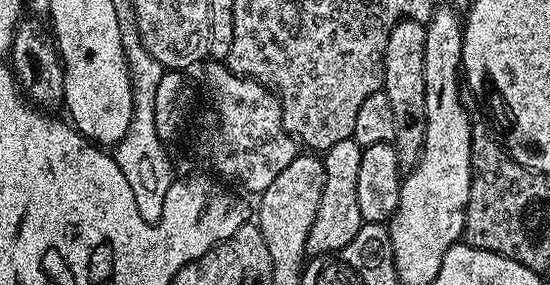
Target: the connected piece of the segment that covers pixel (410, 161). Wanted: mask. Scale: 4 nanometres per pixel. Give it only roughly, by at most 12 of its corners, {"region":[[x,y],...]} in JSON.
{"region":[[399,20],[384,51],[384,87],[401,169],[424,152],[426,30]]}

